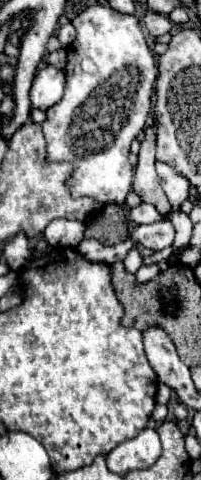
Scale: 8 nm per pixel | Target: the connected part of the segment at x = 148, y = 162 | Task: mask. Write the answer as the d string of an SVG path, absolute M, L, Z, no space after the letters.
M153 126L145 130L145 138L141 142L133 190L141 196L143 202L157 206L157 210L161 214L169 212L171 206L165 198L165 192L161 190L161 184L159 184L159 178L157 178L157 172L155 172L155 128Z

